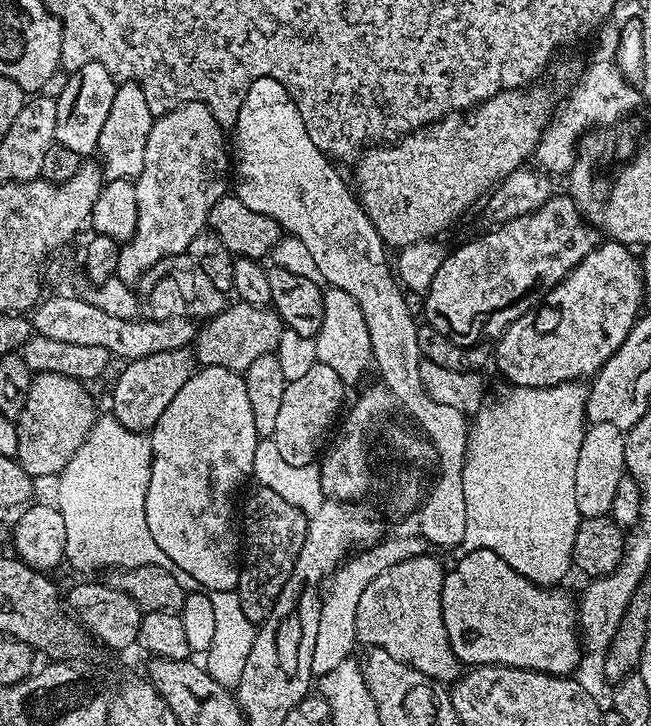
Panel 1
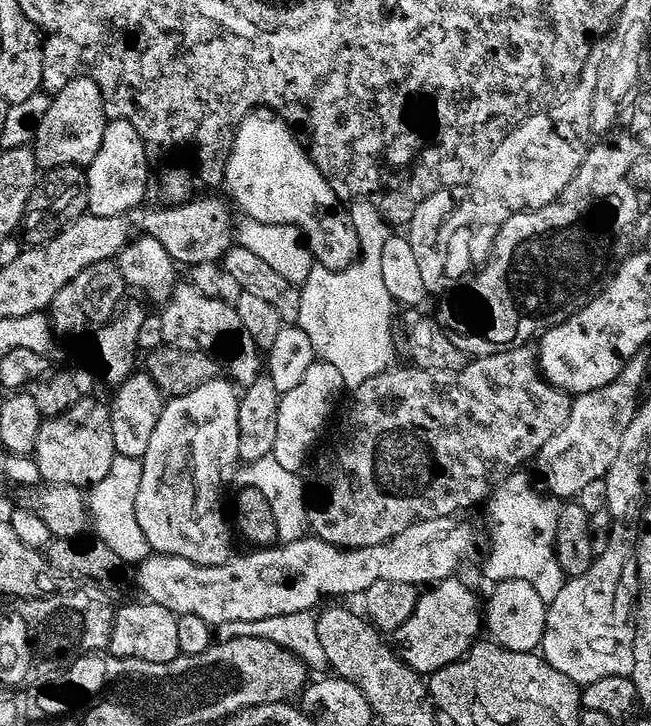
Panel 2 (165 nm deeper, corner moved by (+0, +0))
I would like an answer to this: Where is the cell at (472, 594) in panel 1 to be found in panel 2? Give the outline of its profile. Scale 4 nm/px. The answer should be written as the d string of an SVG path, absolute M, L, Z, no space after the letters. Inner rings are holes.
M456 579L441 580L421 591L416 597L416 609L395 630L395 653L402 663L419 674L431 674L442 666L461 660L481 635L481 597L476 597L462 581Z

